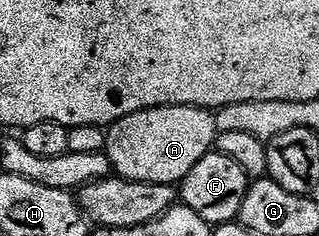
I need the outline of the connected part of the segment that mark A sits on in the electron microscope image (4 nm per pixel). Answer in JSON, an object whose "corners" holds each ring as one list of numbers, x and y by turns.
{"corners":[[161,106,132,112,106,130,106,149,113,173,129,182,180,184,205,154,215,149,219,135,214,114,198,106]]}

